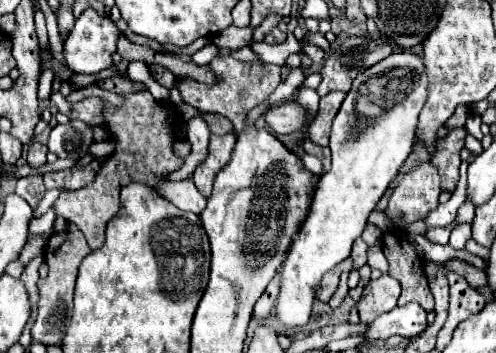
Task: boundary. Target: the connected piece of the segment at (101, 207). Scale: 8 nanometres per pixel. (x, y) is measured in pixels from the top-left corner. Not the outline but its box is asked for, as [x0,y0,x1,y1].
[54,91,182,249]

